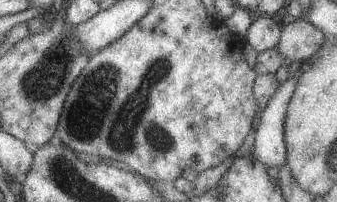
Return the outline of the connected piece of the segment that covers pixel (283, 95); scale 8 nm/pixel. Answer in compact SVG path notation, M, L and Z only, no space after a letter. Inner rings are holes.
M306 63L279 86L275 97L269 101L267 109L261 111L255 128L253 155L264 163L265 167L281 167L288 163L288 145L286 142L286 117L289 103L297 89L299 77Z

